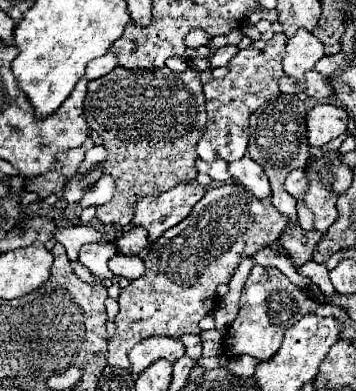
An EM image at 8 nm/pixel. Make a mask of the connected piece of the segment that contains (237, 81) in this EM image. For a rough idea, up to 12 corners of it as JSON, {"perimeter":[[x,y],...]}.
{"perimeter":[[286,35],[254,41],[204,85],[204,161],[242,159],[248,115],[280,95]]}

